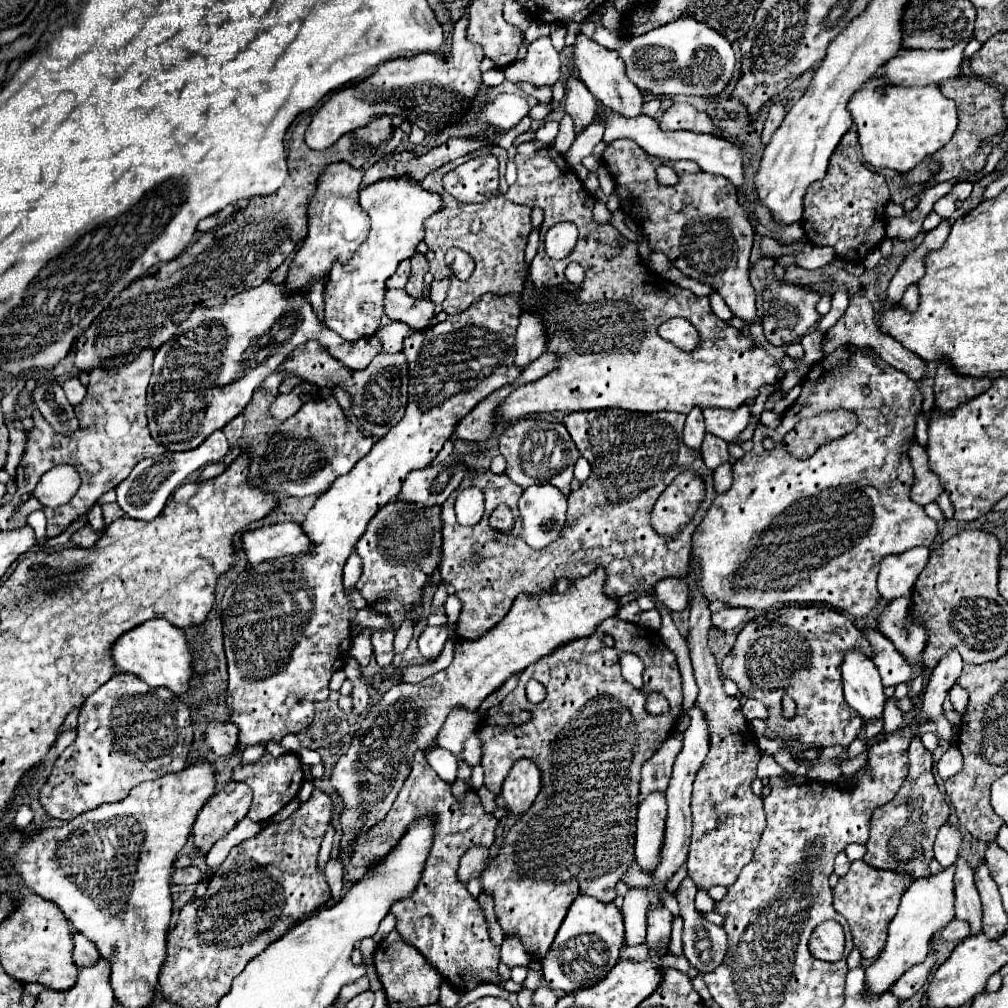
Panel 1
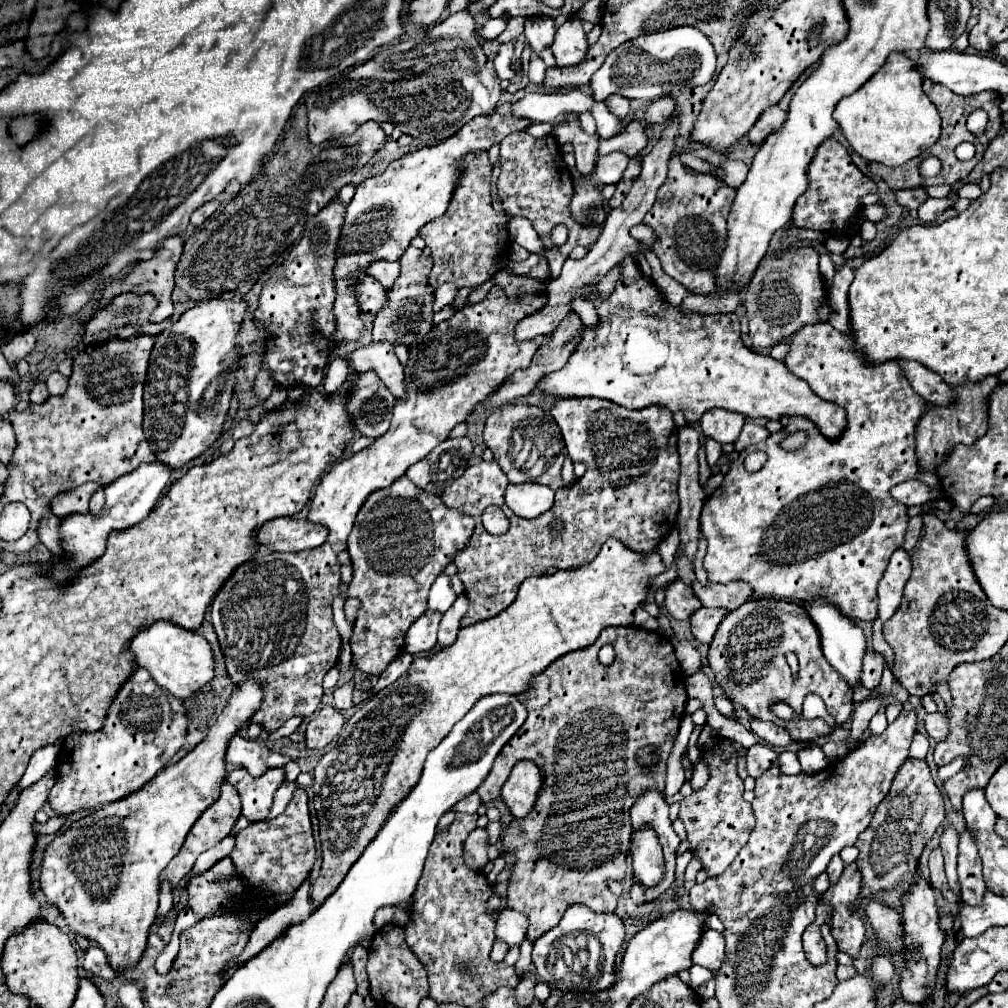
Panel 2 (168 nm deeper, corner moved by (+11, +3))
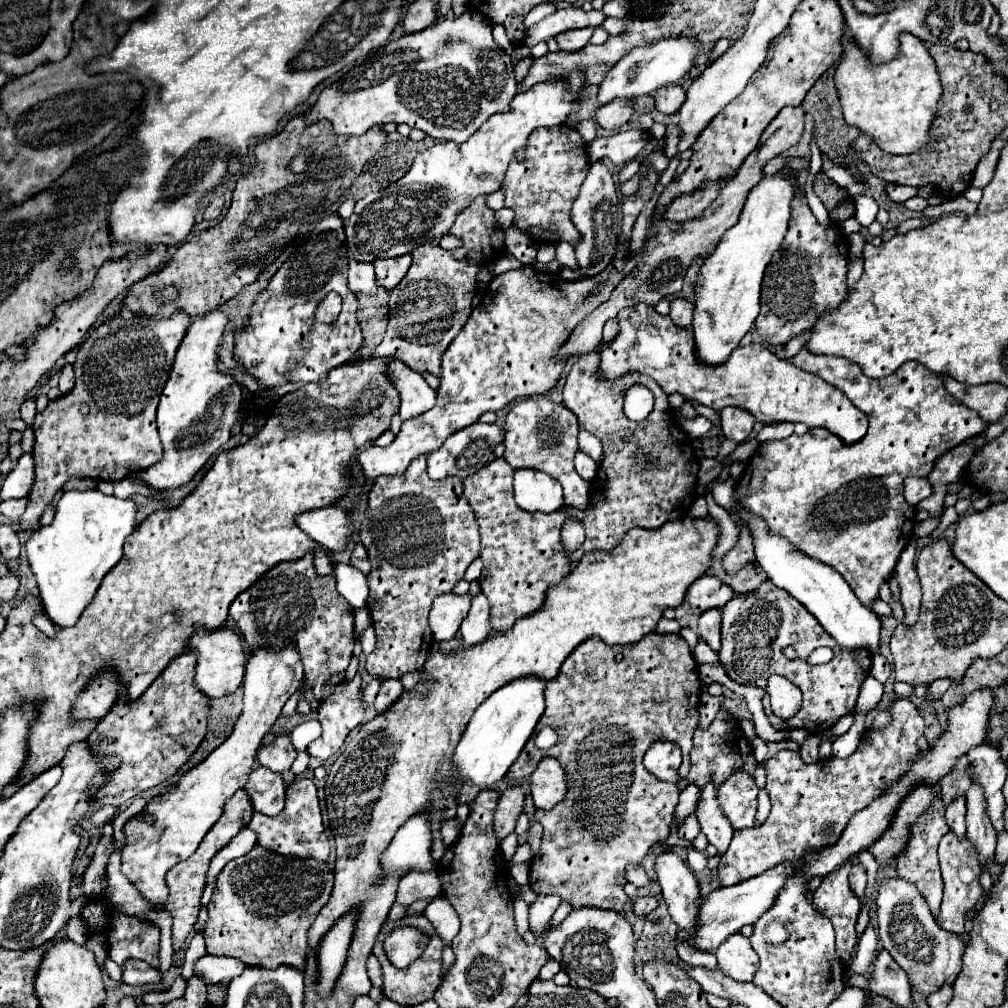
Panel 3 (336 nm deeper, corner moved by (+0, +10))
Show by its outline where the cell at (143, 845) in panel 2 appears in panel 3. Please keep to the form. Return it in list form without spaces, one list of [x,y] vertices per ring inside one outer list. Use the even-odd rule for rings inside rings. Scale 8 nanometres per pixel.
[[[288,645],[280,651],[272,649],[256,649],[250,653],[246,675],[244,675],[244,711],[232,731],[232,735],[216,747],[200,765],[190,769],[180,777],[176,787],[168,789],[162,797],[150,803],[146,809],[164,809],[168,817],[168,825],[162,831],[158,841],[140,839],[138,823],[130,821],[124,825],[124,833],[128,837],[128,845],[122,851],[122,873],[138,887],[144,899],[162,909],[164,899],[168,897],[168,887],[164,875],[176,863],[188,859],[210,831],[210,827],[220,819],[224,801],[230,799],[238,789],[248,783],[248,775],[254,769],[256,751],[262,745],[262,739],[268,735],[270,727],[280,717],[280,711],[288,697],[300,687],[304,679],[304,667],[300,661],[300,653],[294,645]]]

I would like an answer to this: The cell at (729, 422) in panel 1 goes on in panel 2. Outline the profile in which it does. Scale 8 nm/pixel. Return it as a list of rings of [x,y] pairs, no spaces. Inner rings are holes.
[[[709,410],[701,416],[699,426],[703,430],[703,434],[707,438],[717,440],[719,444],[727,444],[727,442],[735,442],[739,438],[739,432],[745,424],[745,416],[743,414],[733,414],[727,410]]]

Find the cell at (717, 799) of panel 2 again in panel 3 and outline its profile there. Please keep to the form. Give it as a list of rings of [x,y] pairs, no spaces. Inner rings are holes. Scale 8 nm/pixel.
[[[738,771],[718,787],[718,803],[736,831],[752,827],[758,809],[758,787],[754,779]]]

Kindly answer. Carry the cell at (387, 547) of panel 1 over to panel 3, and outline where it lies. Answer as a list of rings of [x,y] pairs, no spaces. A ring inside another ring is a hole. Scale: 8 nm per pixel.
[[[418,455],[408,469],[398,477],[378,477],[368,493],[366,517],[360,525],[360,541],[368,549],[372,571],[368,573],[370,595],[366,607],[372,615],[372,627],[376,629],[376,649],[366,659],[366,671],[372,677],[392,679],[404,673],[424,667],[432,645],[432,631],[428,625],[428,613],[434,597],[450,593],[454,585],[464,577],[466,567],[480,553],[480,535],[476,517],[464,499],[464,483],[460,477],[446,477],[432,481],[426,471],[426,455]]]

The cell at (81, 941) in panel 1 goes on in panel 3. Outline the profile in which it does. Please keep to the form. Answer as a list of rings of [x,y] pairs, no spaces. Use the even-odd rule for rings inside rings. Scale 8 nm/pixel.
[[[128,961],[122,969],[122,975],[124,983],[128,985],[150,985],[162,981],[162,973],[144,961]]]

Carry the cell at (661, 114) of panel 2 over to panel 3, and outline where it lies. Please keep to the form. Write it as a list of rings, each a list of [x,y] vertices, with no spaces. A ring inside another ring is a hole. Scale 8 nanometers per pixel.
[[[664,85],[654,93],[654,101],[656,101],[656,109],[664,115],[672,115],[676,113],[684,101],[686,101],[686,91],[682,85]]]

